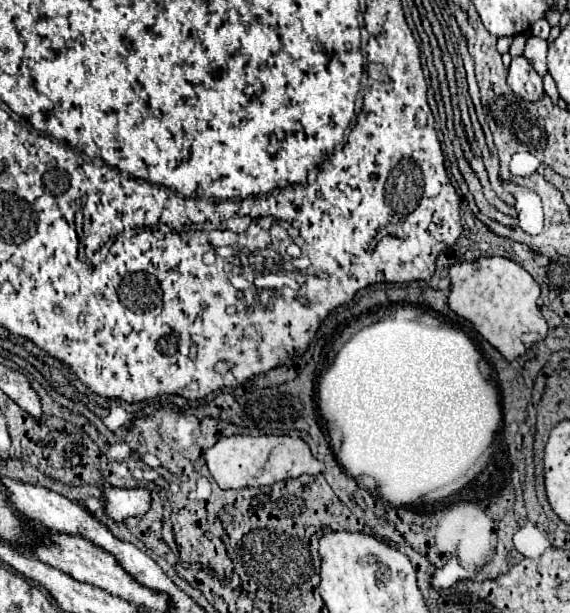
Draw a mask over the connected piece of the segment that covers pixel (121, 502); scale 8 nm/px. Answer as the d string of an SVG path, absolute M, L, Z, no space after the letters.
M103 484L101 500L105 514L121 524L131 516L143 516L151 506L151 492L147 488L115 488L111 484Z

